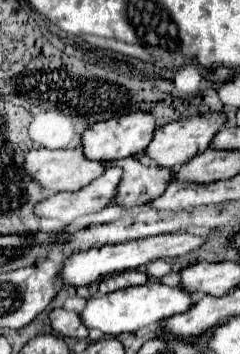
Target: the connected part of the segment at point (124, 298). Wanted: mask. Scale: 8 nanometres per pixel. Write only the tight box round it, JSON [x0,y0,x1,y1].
[80,282,196,336]

